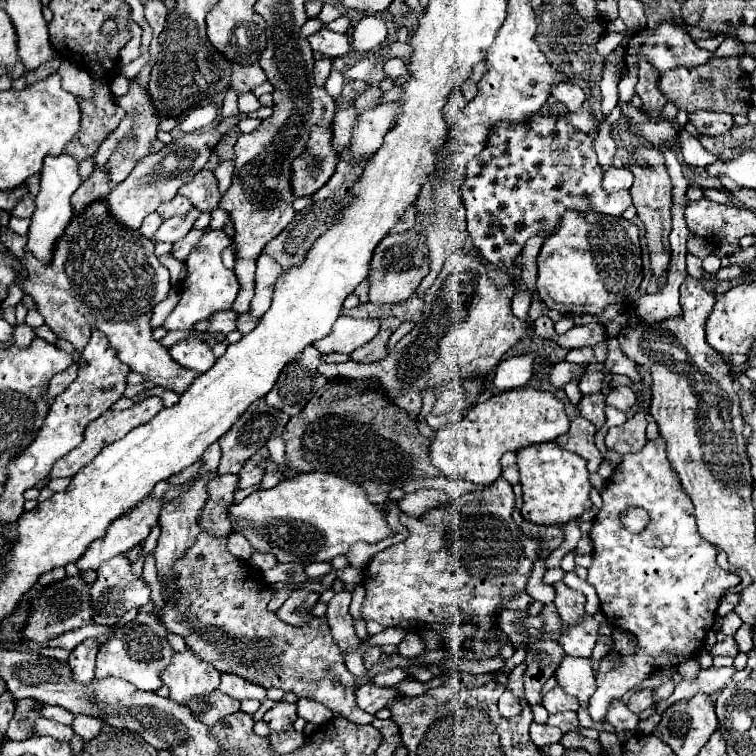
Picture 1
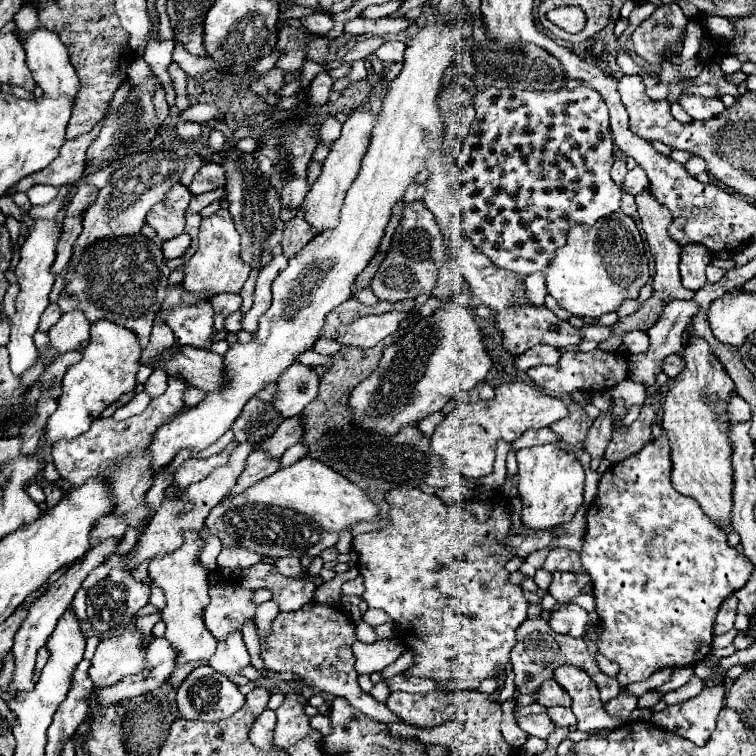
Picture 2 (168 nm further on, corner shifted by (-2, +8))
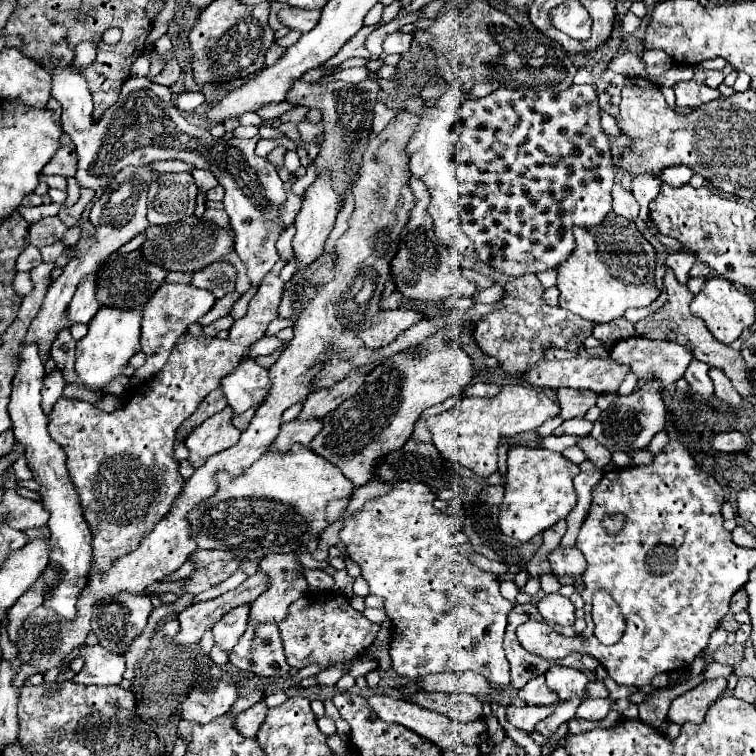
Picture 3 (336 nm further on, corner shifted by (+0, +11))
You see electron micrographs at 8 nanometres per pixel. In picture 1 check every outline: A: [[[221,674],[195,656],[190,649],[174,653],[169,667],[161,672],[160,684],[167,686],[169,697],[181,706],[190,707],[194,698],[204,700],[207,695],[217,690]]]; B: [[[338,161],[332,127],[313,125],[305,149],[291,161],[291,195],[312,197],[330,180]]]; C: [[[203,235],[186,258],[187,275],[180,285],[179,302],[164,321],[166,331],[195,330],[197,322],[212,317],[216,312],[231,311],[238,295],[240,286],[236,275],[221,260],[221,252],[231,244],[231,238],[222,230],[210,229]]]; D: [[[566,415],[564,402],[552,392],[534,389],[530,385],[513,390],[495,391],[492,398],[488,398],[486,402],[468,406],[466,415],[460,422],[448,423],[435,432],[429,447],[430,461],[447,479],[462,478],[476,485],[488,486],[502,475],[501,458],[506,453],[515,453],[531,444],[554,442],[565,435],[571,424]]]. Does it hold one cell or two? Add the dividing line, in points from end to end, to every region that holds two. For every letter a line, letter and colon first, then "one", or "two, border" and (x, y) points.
A: one
B: one
C: one
D: one

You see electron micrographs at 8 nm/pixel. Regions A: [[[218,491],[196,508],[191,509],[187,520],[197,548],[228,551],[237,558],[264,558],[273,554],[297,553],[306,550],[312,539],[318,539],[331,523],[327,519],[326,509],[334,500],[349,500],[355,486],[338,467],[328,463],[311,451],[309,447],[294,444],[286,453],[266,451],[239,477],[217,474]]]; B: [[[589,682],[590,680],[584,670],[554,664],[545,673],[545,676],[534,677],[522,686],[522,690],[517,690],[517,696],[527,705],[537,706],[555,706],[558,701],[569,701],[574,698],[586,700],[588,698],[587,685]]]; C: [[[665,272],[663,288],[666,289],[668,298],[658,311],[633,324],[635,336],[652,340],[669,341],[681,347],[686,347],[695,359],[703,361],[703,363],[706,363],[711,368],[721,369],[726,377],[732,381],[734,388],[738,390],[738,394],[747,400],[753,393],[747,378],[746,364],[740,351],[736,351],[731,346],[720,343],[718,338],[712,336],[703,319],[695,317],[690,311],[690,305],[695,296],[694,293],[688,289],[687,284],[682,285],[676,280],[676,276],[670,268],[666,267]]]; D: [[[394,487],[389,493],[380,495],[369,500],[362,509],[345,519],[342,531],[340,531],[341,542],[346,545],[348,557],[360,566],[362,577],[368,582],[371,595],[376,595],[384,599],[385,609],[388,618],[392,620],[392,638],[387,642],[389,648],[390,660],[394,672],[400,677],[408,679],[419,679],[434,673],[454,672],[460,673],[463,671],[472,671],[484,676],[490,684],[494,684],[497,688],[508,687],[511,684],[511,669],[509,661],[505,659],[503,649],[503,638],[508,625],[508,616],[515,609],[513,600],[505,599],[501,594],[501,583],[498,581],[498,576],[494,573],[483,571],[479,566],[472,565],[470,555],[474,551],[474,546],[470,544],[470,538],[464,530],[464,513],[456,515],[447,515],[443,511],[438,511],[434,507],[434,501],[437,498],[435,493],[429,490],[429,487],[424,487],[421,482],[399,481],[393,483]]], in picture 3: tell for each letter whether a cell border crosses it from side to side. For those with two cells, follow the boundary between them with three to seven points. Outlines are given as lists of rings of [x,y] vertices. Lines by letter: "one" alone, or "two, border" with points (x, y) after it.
A: one
B: two, border (545, 676), (545, 683), (557, 694), (560, 700)
C: one
D: one

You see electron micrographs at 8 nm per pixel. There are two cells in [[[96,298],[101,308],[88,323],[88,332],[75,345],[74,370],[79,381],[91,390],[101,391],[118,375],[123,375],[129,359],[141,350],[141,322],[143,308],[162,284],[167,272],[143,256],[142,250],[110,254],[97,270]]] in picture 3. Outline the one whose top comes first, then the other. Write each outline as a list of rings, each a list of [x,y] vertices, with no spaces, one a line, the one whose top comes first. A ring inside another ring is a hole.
[[[135,249],[130,253],[120,254],[119,250],[110,254],[97,270],[96,298],[101,307],[113,309],[138,309],[143,310],[162,284],[165,284],[167,272],[159,265],[151,263],[143,256],[142,250]]]
[[[101,307],[88,323],[88,332],[75,345],[74,370],[79,381],[91,390],[101,391],[118,375],[123,375],[129,359],[141,350],[141,322],[143,312],[138,309]]]

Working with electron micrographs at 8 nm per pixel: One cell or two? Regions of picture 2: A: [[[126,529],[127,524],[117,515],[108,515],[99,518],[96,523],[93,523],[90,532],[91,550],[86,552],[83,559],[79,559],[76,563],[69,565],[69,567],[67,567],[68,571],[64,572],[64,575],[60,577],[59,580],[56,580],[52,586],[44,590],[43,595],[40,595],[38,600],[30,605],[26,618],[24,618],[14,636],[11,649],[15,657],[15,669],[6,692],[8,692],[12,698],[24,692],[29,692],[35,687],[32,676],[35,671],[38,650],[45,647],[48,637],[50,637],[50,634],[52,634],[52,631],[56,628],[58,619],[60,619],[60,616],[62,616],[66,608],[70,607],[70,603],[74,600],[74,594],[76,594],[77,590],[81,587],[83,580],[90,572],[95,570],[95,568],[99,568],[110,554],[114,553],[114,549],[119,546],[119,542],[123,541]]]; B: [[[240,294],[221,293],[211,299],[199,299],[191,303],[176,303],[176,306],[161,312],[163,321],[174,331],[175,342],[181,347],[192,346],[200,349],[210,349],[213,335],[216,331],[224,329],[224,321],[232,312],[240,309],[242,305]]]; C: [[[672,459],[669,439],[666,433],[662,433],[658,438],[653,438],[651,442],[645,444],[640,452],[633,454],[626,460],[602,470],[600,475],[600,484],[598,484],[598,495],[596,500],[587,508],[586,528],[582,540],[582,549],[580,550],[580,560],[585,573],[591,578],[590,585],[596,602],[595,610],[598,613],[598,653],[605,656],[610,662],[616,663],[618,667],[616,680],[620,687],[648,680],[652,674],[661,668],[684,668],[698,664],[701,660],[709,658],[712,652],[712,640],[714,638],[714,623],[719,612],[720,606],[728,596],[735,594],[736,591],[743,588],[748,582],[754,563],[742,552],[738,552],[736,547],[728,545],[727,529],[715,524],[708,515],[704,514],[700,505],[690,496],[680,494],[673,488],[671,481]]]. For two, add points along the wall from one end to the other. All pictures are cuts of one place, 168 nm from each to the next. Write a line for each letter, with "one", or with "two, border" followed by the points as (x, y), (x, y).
A: two, border (118, 542), (114, 537), (109, 537), (91, 547)
B: two, border (209, 299), (208, 301), (213, 309), (212, 326), (215, 331)
C: one

